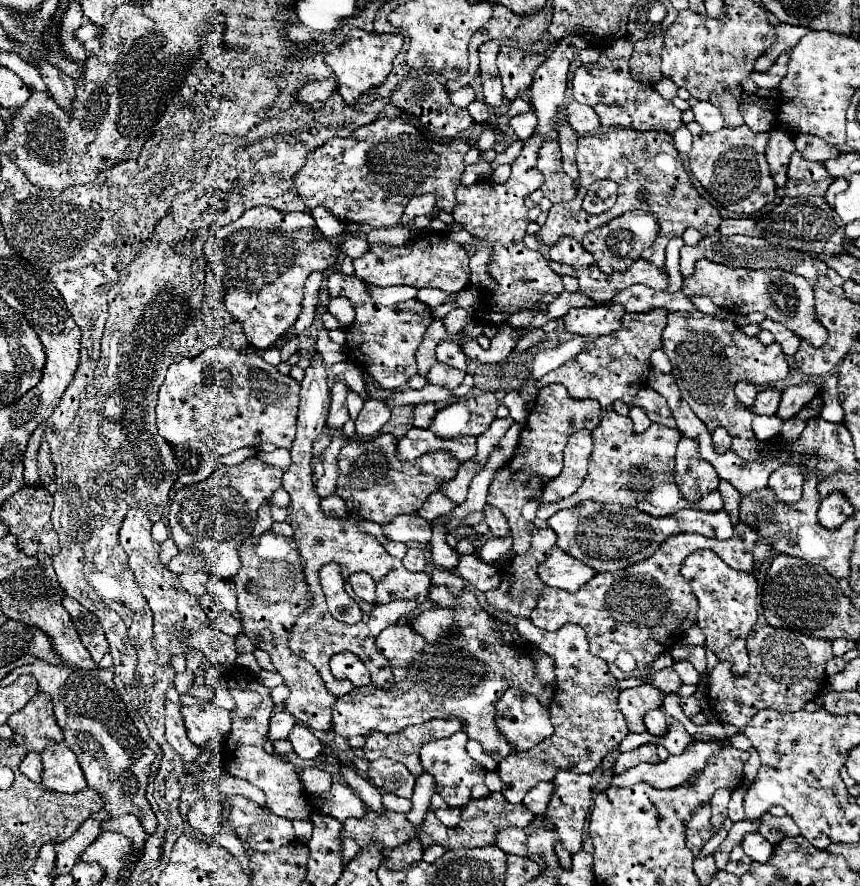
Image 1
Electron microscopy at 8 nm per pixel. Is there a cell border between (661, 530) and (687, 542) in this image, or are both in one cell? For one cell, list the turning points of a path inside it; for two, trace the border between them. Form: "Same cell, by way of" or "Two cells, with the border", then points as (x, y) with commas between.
Two cells, with the border (639, 563), (651, 557), (660, 548), (660, 545), (664, 544), (664, 541), (682, 533), (694, 532), (712, 539), (727, 539)

